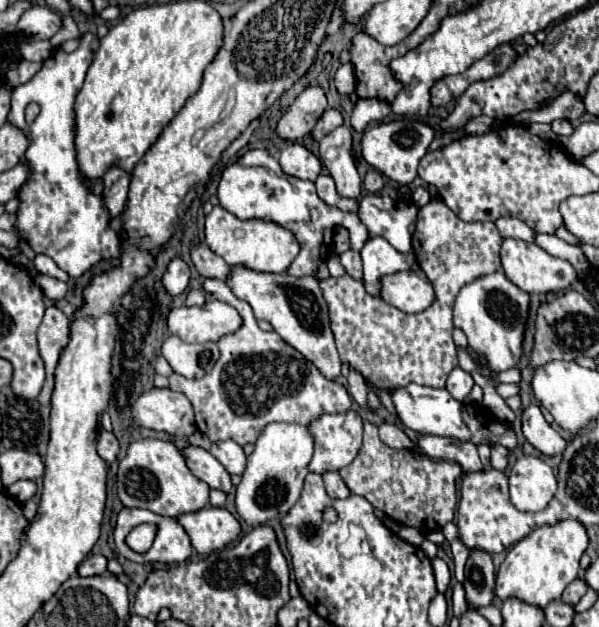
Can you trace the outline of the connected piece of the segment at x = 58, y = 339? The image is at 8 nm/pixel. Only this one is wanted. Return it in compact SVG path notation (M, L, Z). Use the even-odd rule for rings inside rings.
M47 307L41 329L37 331L39 353L41 353L41 359L45 361L45 371L47 371L47 381L37 397L41 405L51 405L51 395L55 387L55 367L59 363L63 349L69 343L69 337L71 337L69 317L65 317L57 307Z

